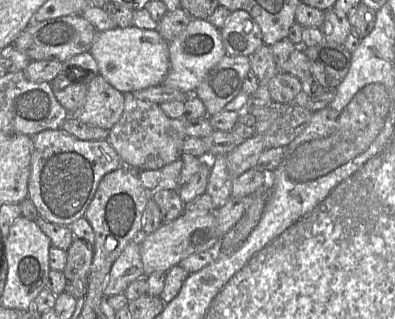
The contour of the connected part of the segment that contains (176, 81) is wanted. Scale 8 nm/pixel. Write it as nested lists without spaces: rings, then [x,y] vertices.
[[[191,19],[186,28],[168,43],[170,68],[162,84],[188,95],[194,95],[208,72],[226,55],[220,30],[207,19]]]

